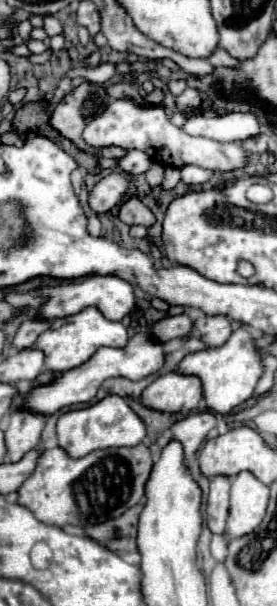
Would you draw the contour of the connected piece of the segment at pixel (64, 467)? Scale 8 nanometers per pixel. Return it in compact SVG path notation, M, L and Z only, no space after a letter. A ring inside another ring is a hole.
M146 443L92 451L80 459L68 457L62 447L46 449L28 481L20 487L18 503L28 507L46 525L96 525L120 517L144 497L144 485L152 471L152 453Z

